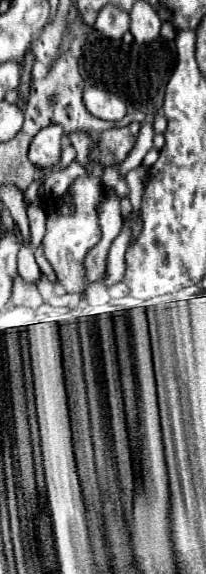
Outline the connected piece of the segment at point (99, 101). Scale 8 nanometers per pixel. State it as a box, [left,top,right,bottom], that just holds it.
[83,87,125,121]

